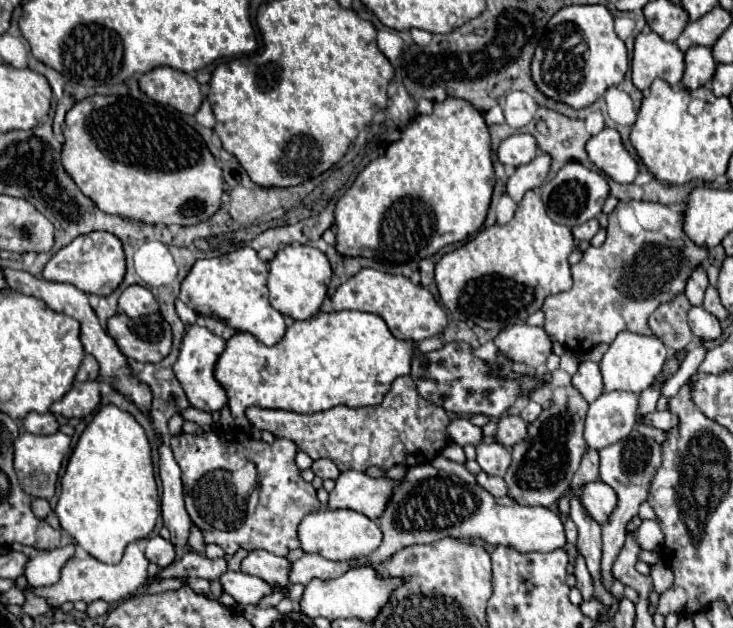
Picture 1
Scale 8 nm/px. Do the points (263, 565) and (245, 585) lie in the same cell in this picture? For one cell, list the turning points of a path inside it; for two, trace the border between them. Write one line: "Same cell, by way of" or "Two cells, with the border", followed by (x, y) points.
Two cells, with the border (241, 571), (250, 576), (257, 576), (272, 586), (273, 592), (268, 594), (259, 604)

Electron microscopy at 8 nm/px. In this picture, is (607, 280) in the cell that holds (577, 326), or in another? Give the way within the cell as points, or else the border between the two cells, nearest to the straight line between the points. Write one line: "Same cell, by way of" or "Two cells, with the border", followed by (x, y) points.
Same cell, by way of (587, 301)

